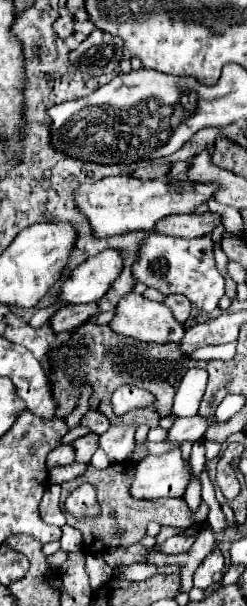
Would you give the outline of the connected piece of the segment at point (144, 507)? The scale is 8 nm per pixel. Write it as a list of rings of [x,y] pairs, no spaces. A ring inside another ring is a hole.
[[[122,462],[122,464],[112,464],[106,470],[96,470],[94,466],[88,466],[88,470],[78,476],[76,480],[64,482],[62,484],[62,506],[66,496],[76,490],[80,484],[94,484],[98,490],[98,504],[100,504],[100,514],[98,518],[74,518],[72,514],[66,512],[66,520],[70,526],[78,528],[84,536],[84,552],[102,552],[102,548],[116,548],[116,546],[130,546],[138,544],[142,536],[146,536],[146,524],[148,522],[158,522],[162,526],[172,526],[178,528],[189,527],[194,522],[204,522],[208,516],[208,504],[200,502],[198,510],[192,512],[188,504],[182,498],[156,498],[156,500],[138,500],[130,496],[130,482],[134,480],[134,464]],[[122,530],[122,534],[118,534]]]

